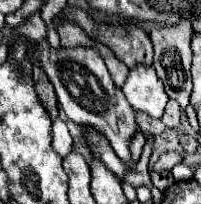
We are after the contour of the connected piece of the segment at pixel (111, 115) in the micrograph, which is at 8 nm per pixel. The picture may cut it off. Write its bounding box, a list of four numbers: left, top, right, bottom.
[40,42,138,163]

